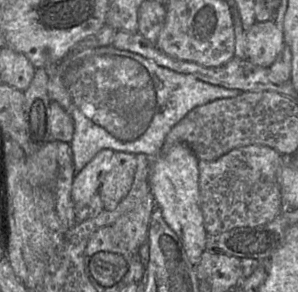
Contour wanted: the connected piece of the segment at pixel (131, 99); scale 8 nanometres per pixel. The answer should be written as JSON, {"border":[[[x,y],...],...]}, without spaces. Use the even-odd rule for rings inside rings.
{"border":[[[74,46],[58,63],[45,68],[48,74],[48,95],[71,116],[74,134],[70,142],[74,177],[103,149],[114,152],[145,154],[153,158],[162,151],[170,130],[192,109],[218,99],[229,99],[242,92],[201,81],[191,75],[162,67],[138,54],[119,50],[113,46],[91,49]]]}

